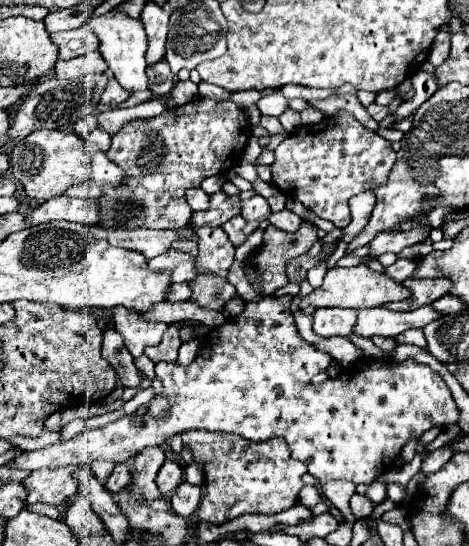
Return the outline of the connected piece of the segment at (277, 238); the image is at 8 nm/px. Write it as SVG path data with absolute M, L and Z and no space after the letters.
M303 222L301 228L295 232L295 234L289 234L289 232L283 232L283 230L277 230L275 226L269 226L265 230L265 236L263 236L263 244L257 248L259 252L251 252L251 256L247 260L257 260L257 270L253 266L253 262L247 262L245 268L251 270L247 272L247 278L249 282L253 284L253 288L265 296L273 294L277 288L285 286L289 282L287 278L287 262L309 252L309 248L317 242L317 226L315 224L309 224L309 222Z

